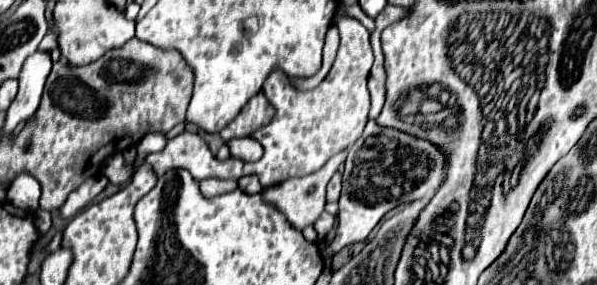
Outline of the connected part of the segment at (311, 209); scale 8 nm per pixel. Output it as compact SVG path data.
M344 153L340 155L334 155L320 171L312 173L312 175L306 175L306 177L298 177L298 179L288 179L288 181L282 181L278 185L272 185L272 187L266 187L262 189L260 197L264 203L270 203L274 207L278 207L280 213L284 213L284 217L290 221L292 227L296 227L298 231L302 231L304 227L308 225L314 225L314 221L320 217L320 213L324 211L324 205L326 205L326 211L336 215L338 213L338 205L336 203L326 203L324 199L324 191L326 191L326 183L328 179L334 175L334 171L340 167L340 163L344 161Z

